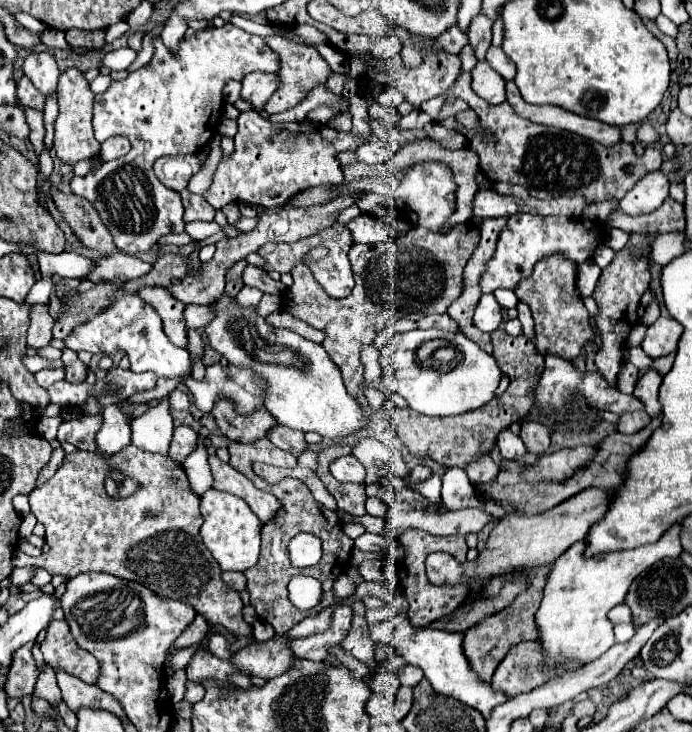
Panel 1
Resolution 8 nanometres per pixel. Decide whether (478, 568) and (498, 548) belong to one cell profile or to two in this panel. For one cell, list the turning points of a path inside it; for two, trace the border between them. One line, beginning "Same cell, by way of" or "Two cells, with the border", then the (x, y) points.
Same cell, by way of (489, 558)

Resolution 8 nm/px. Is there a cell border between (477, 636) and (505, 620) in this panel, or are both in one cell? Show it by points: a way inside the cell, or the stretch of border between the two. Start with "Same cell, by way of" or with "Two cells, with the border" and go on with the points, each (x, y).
Same cell, by way of (491, 630)

